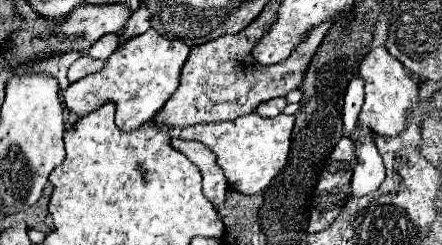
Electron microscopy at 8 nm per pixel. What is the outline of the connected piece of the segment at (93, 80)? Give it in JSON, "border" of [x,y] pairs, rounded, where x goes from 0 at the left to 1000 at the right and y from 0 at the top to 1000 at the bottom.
{"border":[[[339,114],[335,131],[294,155],[281,188],[271,188],[244,237],[235,286],[163,335],[140,376],[145,416],[154,449],[163,449],[172,473],[213,449],[235,416],[262,416],[262,514],[271,514],[271,531],[281,539],[303,531],[308,514],[335,498],[357,449],[367,449],[380,400],[398,376],[407,343],[407,286],[425,220],[425,180],[407,163],[380,163]]]}

